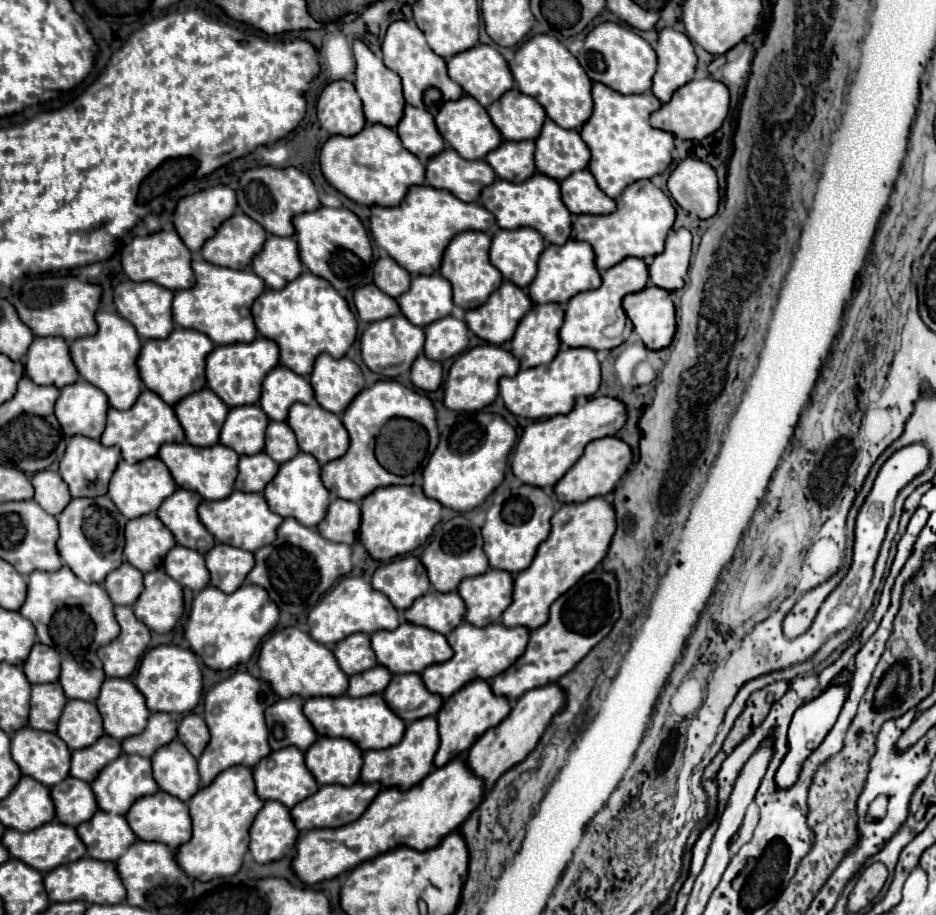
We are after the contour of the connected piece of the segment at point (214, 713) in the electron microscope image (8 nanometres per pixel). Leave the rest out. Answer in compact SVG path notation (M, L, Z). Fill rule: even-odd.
M243 671L217 683L205 695L205 723L211 731L211 741L199 759L199 775L203 785L209 785L221 771L233 765L255 767L263 757L271 753L267 741L269 733L265 725L265 709L275 701L277 695L267 681L255 679Z

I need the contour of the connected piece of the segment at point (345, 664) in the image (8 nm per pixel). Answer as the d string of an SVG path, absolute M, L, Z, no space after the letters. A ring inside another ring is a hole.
M353 633L333 647L333 653L345 675L355 675L377 665L371 637L367 633Z

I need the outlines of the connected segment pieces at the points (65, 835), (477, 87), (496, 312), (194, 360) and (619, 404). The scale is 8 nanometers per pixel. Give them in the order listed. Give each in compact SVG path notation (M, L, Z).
M57 819L33 829L33 831L15 831L15 829L7 829L3 835L3 845L9 849L9 853L27 863L29 867L41 871L41 873L49 873L51 869L65 865L65 863L73 863L77 859L81 859L87 853L87 847L83 845L81 837L77 835L77 829L71 825L63 825Z
M475 45L467 51L461 51L453 55L447 61L449 77L463 87L463 91L471 97L475 97L483 107L489 107L493 101L497 101L505 91L513 87L513 75L507 65L507 61L501 57L501 53L491 45Z
M503 281L503 285L491 293L487 303L467 311L465 321L477 337L493 345L503 345L513 339L517 323L531 309L531 305L533 303L527 291L509 281Z
M175 329L167 339L161 341L145 341L141 349L141 357L137 361L139 365L139 375L145 383L147 389L157 393L167 405L177 405L183 397L201 391L207 385L205 379L205 359L207 353L215 343L205 335L195 329Z
M581 397L569 415L555 415L525 427L513 453L513 473L527 485L555 485L581 457L587 443L597 437L613 437L627 423L625 403L615 397Z

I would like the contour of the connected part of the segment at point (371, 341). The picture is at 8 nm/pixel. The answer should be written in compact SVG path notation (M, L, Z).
M395 315L395 317L375 321L363 331L361 357L371 371L381 373L385 377L397 377L405 369L407 371L411 369L413 361L423 353L423 343L425 343L425 331L417 325L411 325L411 321L407 321L407 317Z

